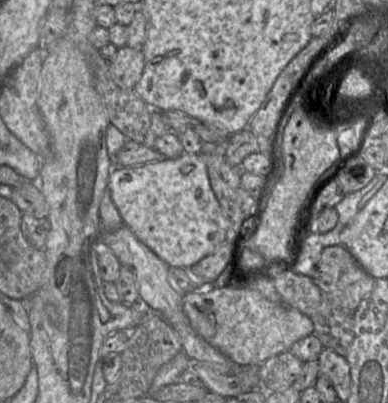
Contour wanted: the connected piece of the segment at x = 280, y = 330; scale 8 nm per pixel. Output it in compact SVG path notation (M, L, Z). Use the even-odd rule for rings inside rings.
M229 282L224 286L212 285L185 294L183 310L198 335L241 366L260 365L275 355L289 351L293 343L313 334L314 331L311 319L298 309L284 303L270 301L247 286L239 287Z

